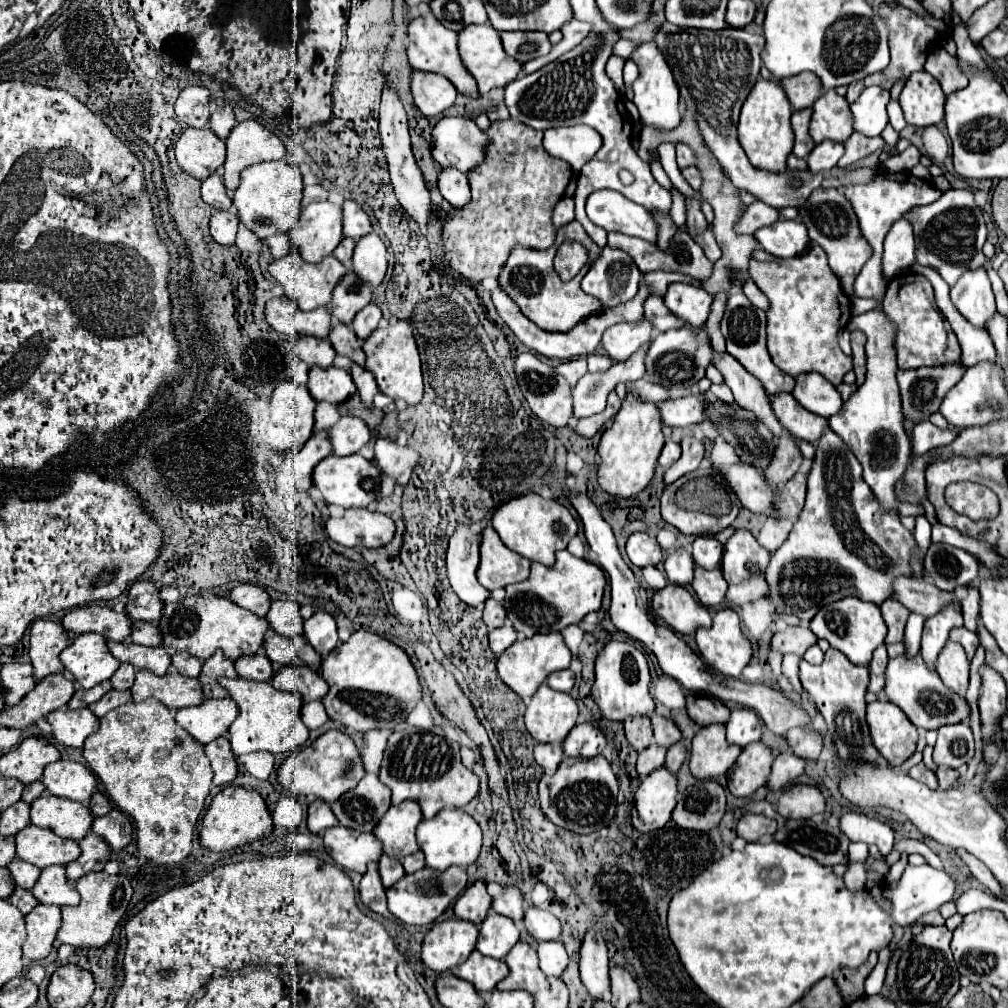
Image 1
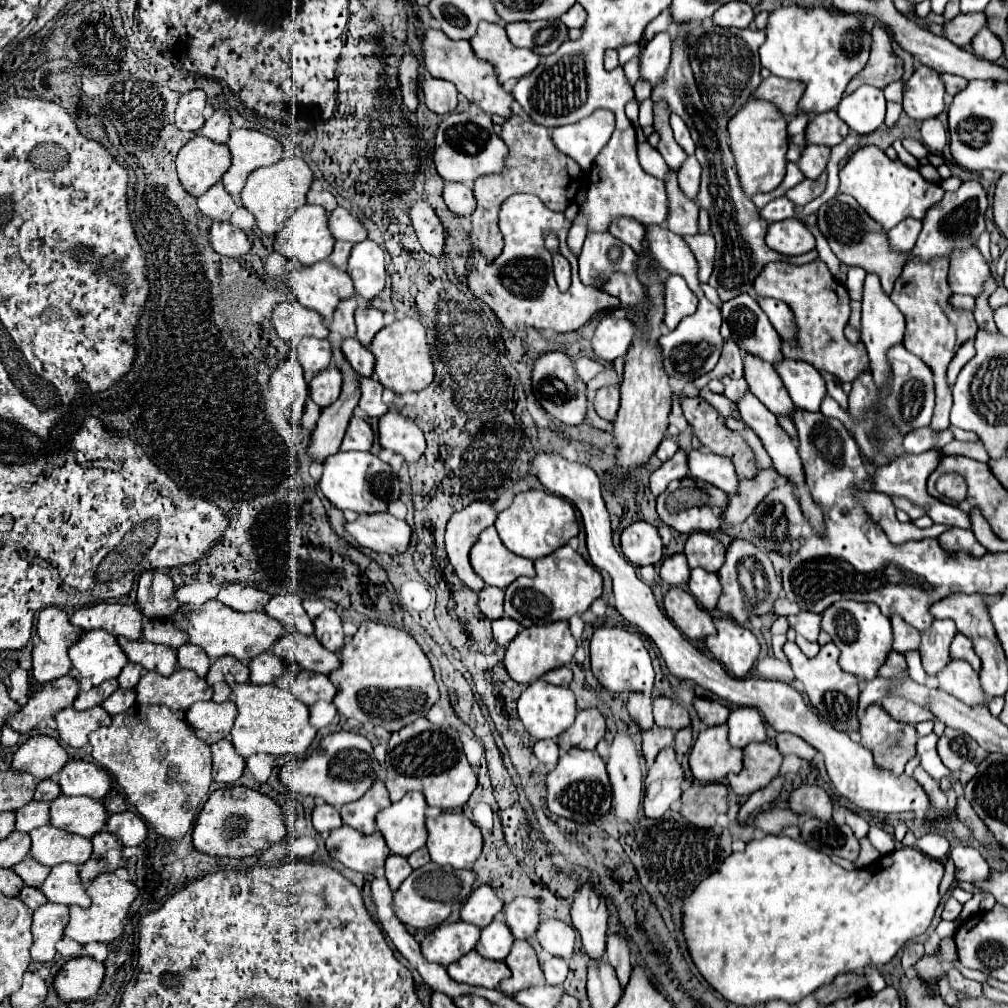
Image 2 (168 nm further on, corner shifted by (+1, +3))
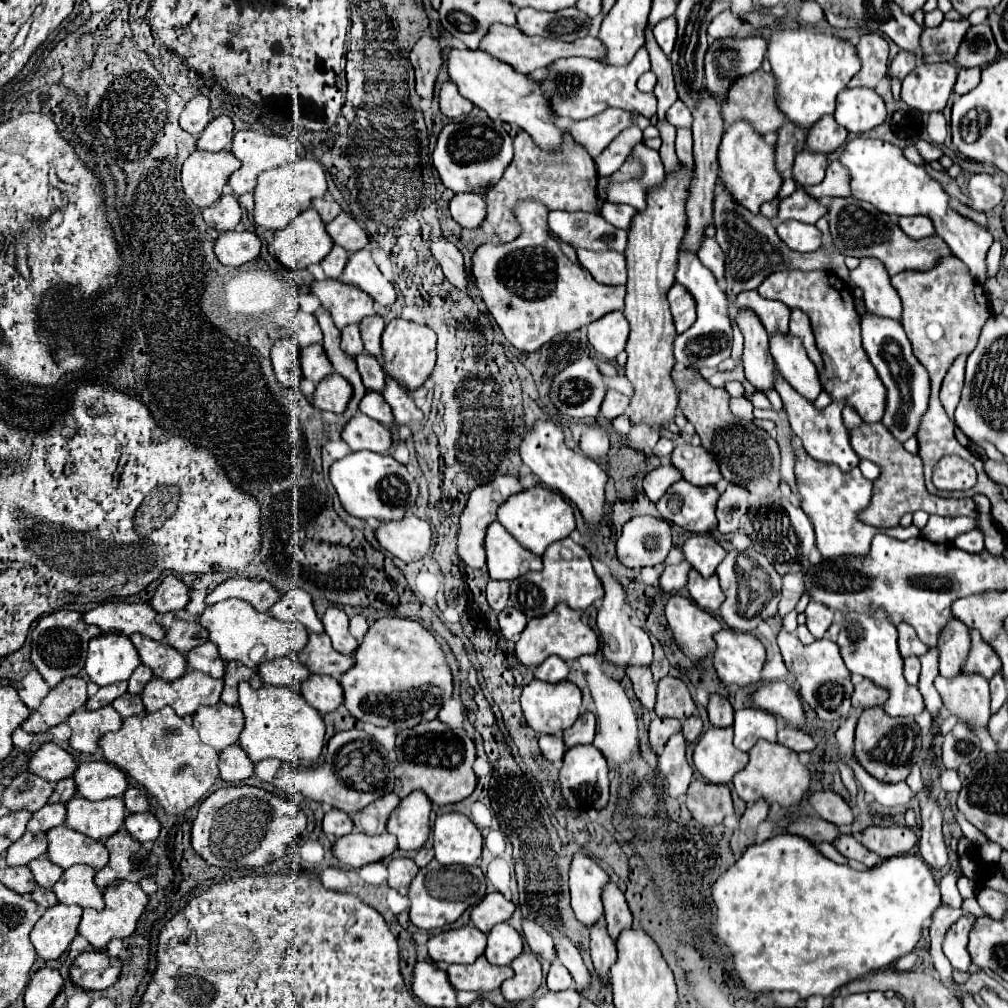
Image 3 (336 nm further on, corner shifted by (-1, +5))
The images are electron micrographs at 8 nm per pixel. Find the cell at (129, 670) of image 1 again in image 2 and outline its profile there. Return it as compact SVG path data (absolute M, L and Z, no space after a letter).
M127 663L127 667L125 667L125 669L121 671L121 675L117 677L119 687L123 687L123 689L135 689L141 673L143 673L143 667L141 667L141 665L137 665L137 663Z

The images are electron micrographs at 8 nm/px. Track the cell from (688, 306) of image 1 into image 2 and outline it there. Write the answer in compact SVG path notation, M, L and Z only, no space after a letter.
M669 275L663 289L665 297L665 325L673 331L677 323L697 311L697 295L687 287L681 275Z

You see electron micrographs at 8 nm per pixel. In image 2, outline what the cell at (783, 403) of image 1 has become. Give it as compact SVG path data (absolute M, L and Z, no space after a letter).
M747 355L745 359L745 381L749 383L751 393L773 413L793 419L793 413L797 411L795 403L791 401L785 385L781 383L781 377L769 363L761 363L761 359L753 359L753 355Z

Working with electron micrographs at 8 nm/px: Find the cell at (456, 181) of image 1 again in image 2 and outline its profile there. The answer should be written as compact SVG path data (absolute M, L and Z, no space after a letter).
M447 181L443 189L445 205L457 215L471 215L475 211L475 197L473 191L465 183Z

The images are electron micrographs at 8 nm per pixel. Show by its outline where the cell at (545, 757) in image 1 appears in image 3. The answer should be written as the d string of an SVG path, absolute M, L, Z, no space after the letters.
M541 735L539 737L539 747L541 747L545 759L549 759L551 763L561 763L561 759L567 751L567 745L563 743L563 739L555 737L555 735Z

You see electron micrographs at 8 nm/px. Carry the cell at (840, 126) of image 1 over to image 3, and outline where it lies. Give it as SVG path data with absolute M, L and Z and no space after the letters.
M823 117L823 121L819 121L819 125L811 129L811 133L807 133L807 151L831 155L845 141L847 141L847 129L837 125L833 117Z

